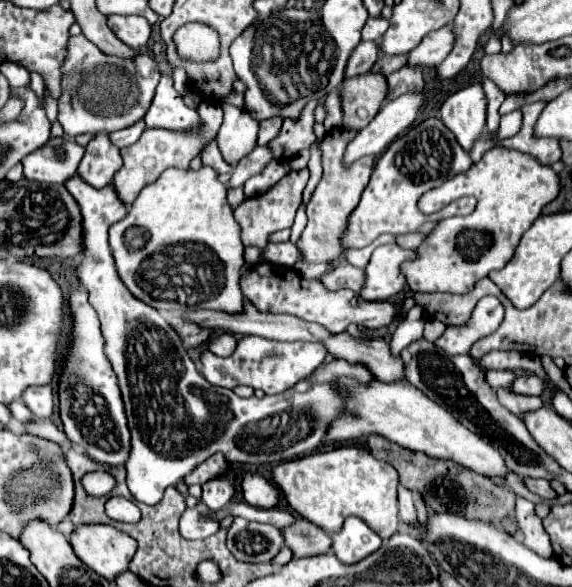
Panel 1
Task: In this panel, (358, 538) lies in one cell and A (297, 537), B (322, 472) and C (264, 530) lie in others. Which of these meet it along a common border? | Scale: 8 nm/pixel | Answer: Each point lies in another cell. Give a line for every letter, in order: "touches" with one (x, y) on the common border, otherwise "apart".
A: touches (332, 542)
B: touches (362, 522)
C: apart

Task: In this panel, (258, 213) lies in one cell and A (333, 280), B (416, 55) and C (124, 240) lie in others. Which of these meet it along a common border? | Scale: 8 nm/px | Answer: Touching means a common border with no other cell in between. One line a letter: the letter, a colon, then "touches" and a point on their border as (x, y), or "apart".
A: apart
B: apart
C: touches (239, 228)

